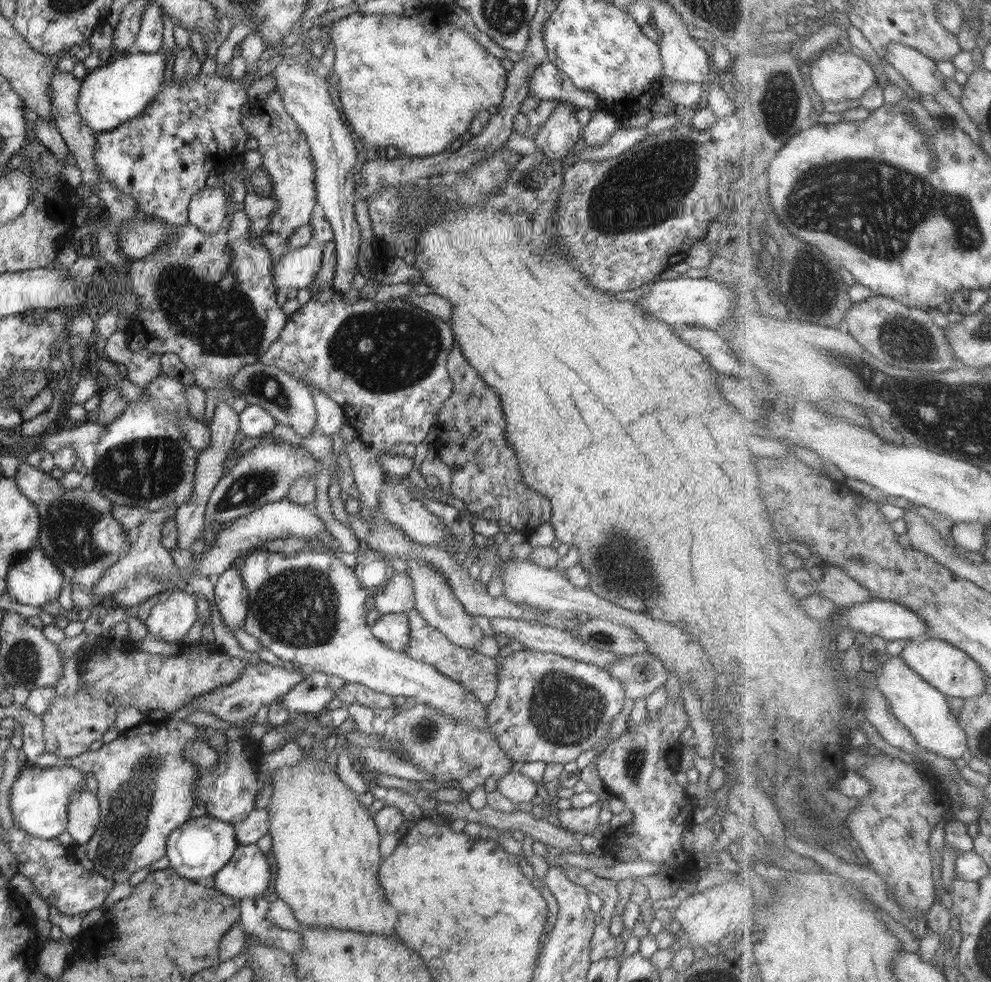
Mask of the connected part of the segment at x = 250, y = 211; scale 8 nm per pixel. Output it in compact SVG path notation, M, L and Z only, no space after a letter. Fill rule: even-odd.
M249 175L244 179L246 195L243 202L246 214L252 223L252 237L261 237L268 226L271 213L277 209L279 202L274 197L259 195L251 185Z

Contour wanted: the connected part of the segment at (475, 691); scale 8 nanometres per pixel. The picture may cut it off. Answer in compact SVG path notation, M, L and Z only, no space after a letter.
M414 608L406 613L409 618L409 643L406 645L405 653L414 660L430 664L438 669L446 678L461 684L468 692L471 692L478 703L490 704L496 696L497 666L494 658L486 656L474 649L467 649L454 644L447 639L442 632L431 627L424 617Z

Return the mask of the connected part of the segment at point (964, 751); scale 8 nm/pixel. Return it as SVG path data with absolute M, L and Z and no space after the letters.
M892 654L880 669L879 687L890 699L892 712L904 724L922 747L928 748L940 757L958 760L968 756L968 734L960 724L959 716L953 712L949 696L927 681L921 673L916 672L902 654Z

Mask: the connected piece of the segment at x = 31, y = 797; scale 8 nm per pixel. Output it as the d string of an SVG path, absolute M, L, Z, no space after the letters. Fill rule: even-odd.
M28 766L20 772L10 790L10 810L13 822L24 832L36 838L49 840L66 830L67 804L70 797L80 789L87 789L84 773L73 767L40 768Z

